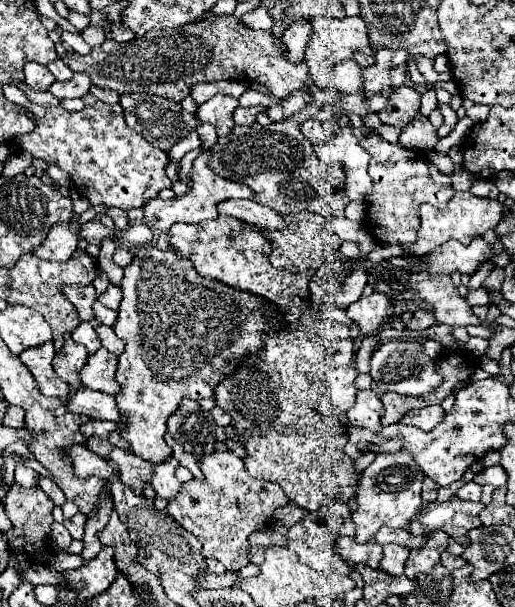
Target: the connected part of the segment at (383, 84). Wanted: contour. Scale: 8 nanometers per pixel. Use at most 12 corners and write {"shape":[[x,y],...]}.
{"shape":[[395,49],[377,51],[377,63],[363,69],[365,97],[373,111],[388,105]]}

